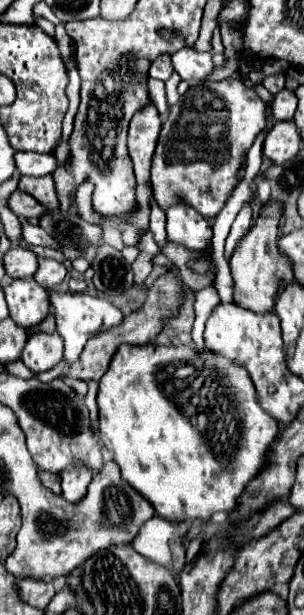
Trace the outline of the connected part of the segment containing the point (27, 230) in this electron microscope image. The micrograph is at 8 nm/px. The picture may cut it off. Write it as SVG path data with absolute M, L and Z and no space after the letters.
M28 222L22 224L22 236L28 244L40 244L40 246L52 246L58 248L58 244L54 242L54 238L50 238L40 226L32 226Z

